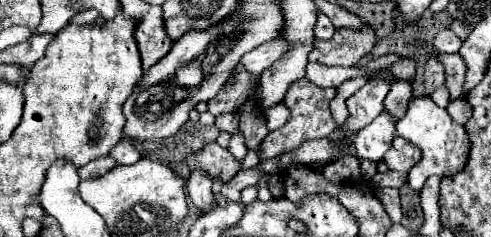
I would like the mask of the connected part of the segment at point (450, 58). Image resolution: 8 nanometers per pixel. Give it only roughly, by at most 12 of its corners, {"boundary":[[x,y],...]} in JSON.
{"boundary":[[442,53],[450,99],[462,97],[464,61],[458,53]]}

